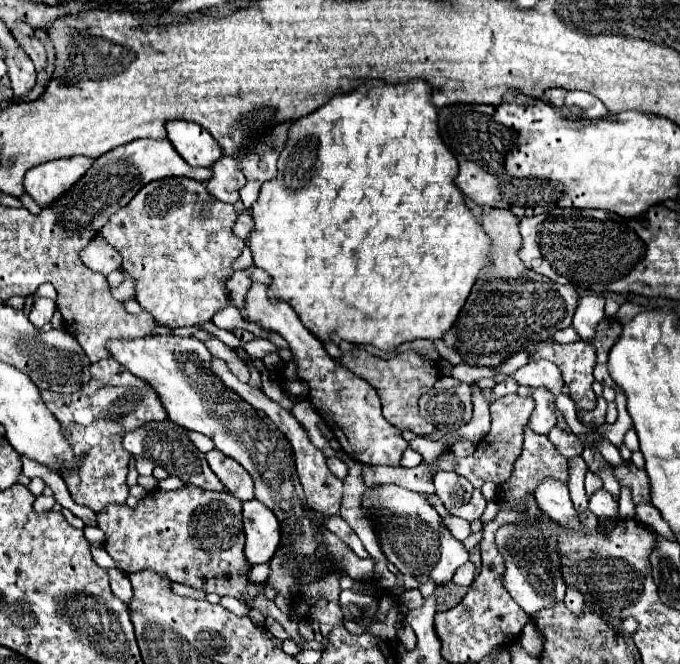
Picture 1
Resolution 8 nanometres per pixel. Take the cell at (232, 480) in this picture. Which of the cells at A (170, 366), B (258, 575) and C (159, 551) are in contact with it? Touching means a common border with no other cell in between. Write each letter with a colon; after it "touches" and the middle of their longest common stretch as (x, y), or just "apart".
A: touches (242, 467)
B: apart
C: touches (234, 496)

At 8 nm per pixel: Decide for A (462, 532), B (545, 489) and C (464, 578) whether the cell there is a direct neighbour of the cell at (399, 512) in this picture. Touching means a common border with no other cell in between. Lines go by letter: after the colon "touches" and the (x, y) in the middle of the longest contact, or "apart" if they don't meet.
A: touches (450, 531)
B: apart
C: touches (458, 568)

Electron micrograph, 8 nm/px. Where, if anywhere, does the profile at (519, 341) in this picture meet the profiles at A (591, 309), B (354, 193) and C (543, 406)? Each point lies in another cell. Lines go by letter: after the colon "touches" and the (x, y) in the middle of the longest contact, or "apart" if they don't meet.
A: touches (574, 311)
B: touches (476, 278)
C: apart

